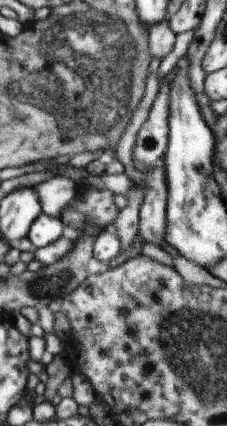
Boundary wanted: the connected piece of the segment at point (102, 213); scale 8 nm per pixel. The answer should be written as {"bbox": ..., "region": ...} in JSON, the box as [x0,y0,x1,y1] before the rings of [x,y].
{"bbox":[60,184,120,233],"region":[[[79,184],[75,198],[62,210],[60,219],[64,226],[79,233],[87,225],[110,230],[120,212],[113,198],[115,194],[110,190]]]}

